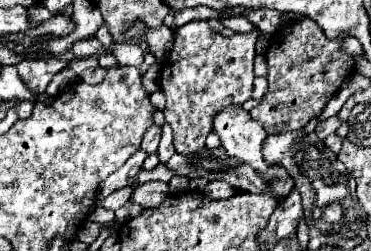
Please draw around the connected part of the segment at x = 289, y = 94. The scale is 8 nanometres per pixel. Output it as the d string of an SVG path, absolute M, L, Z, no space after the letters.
M309 18L289 22L273 34L265 56L269 66L269 88L261 104L251 110L251 116L261 122L267 134L301 130L313 116L321 114L355 68L353 56L343 50L345 38L347 34L341 34L341 38L335 40L325 38L323 30Z

